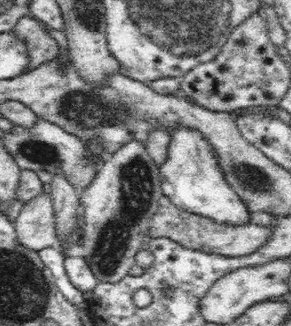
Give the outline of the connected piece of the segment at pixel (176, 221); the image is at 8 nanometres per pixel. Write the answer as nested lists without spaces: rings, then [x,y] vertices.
[[[162,196],[158,201],[157,213],[150,220],[150,237],[166,237],[178,244],[192,250],[199,250],[208,254],[220,254],[222,256],[236,257],[246,256],[262,248],[272,238],[272,232],[268,227],[253,223],[246,225],[228,225],[216,223],[210,218],[192,214],[178,208],[167,196]]]

